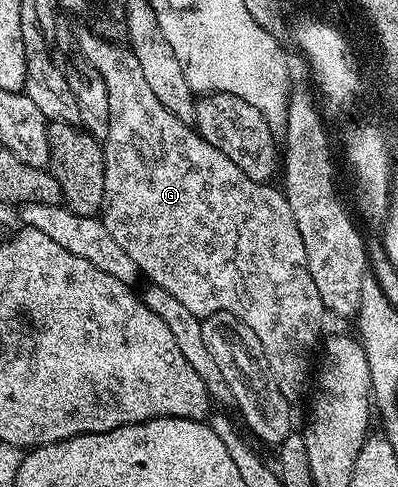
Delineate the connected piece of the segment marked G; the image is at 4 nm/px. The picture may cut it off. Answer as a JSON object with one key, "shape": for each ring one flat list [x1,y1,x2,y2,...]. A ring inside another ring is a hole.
{"shape":[[91,32,86,38,86,52,92,56,92,65,95,75,100,76,105,83,106,94,109,100,109,118,106,121,106,131,102,141,104,146,104,169,106,170,106,186,104,187,104,203,102,205,102,219,106,230,110,230,114,242,134,258,137,269,141,273,148,275,147,279,153,284,162,286,162,290,174,294,182,306,187,306,195,316,206,317,215,312,229,312,237,316,262,342,262,350,266,361,266,372,269,377,272,376,279,385,278,391,285,398,293,398,300,392,300,387,304,383,309,383,310,377,314,372,314,357,318,352,318,345,322,340,324,328,324,316,326,309,322,298,318,298,318,286,314,286,314,278,310,278,310,270,306,262,306,246,302,246,302,234,298,234,298,222,294,222,294,213,290,211,290,202,286,202,283,191,279,187,275,188,275,183,246,178,222,150,210,146,200,137,199,132,191,123,179,120,158,98,154,98,154,90,150,90,150,85,146,82,145,76,142,75,142,66,138,66,138,58,134,58,132,49,120,42,104,40]]}

